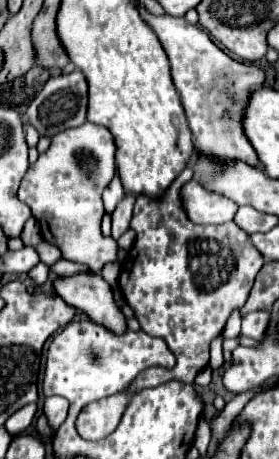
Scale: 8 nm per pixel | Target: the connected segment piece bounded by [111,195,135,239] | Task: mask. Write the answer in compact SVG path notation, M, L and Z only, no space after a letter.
M125 195L125 199L121 201L121 205L117 205L115 213L113 213L113 239L119 239L127 229L129 229L129 221L131 221L131 211L133 211L133 203L135 199L131 195Z

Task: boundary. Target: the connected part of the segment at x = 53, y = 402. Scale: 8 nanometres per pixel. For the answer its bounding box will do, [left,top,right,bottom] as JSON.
[43,397,69,429]

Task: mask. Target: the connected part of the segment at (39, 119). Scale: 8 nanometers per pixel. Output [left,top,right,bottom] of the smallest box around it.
[27,69,87,137]

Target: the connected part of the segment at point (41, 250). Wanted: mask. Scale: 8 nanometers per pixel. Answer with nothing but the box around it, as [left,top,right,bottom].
[35,243,61,269]

